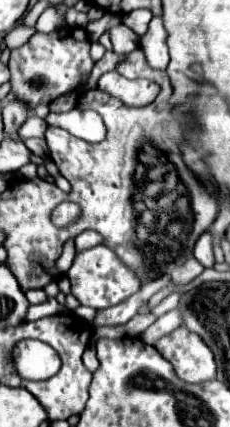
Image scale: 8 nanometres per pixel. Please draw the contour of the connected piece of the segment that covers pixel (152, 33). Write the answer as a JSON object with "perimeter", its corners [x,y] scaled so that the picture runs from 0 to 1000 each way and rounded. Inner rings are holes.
{"perimeter":[[[674,37],[648,56],[630,84],[613,84],[613,108],[639,131],[639,145],[665,159],[717,164],[735,150],[735,117],[726,117],[726,70],[700,37]]]}

